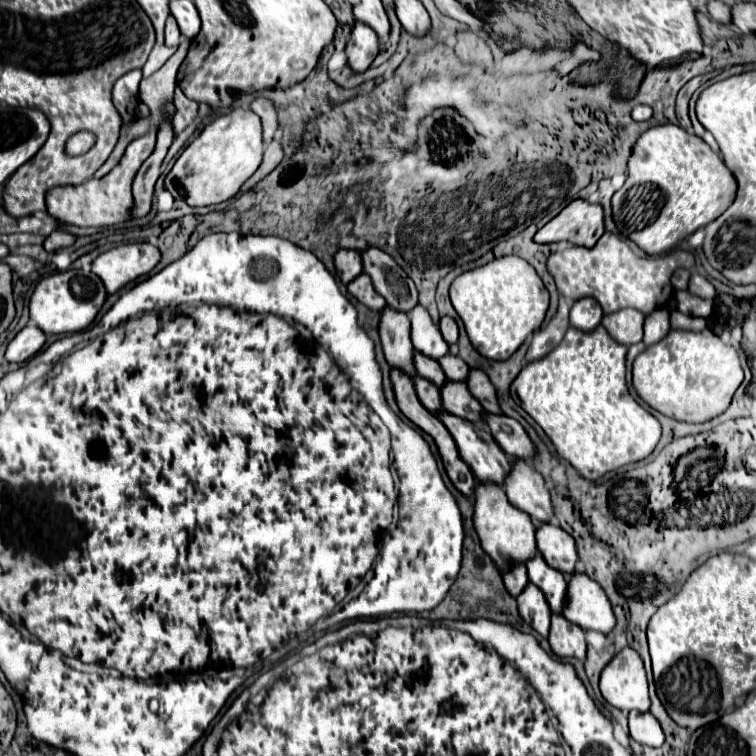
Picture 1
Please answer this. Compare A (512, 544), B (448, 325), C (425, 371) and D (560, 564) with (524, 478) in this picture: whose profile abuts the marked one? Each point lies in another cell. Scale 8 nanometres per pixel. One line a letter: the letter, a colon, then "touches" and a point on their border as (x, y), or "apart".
A: touches (517, 508)
B: apart
C: apart
D: touches (546, 523)

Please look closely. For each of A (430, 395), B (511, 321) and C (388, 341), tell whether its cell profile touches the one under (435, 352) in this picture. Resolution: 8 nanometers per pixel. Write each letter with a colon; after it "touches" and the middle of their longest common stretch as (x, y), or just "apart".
A: apart
B: apart
C: touches (410, 333)

